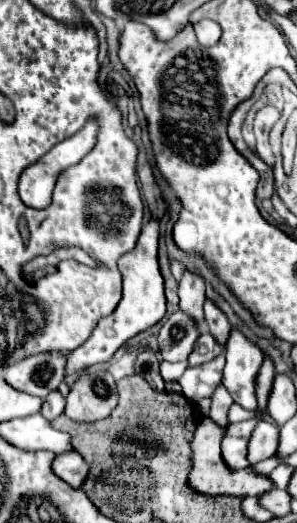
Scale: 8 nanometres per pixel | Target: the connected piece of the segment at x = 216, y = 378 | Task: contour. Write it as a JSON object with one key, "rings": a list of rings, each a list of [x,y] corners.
{"rings":[[[218,355],[210,363],[198,365],[198,367],[188,367],[184,375],[178,379],[184,391],[184,397],[190,401],[200,401],[204,397],[214,395],[216,387],[222,383],[222,369],[224,369],[224,355]]]}

